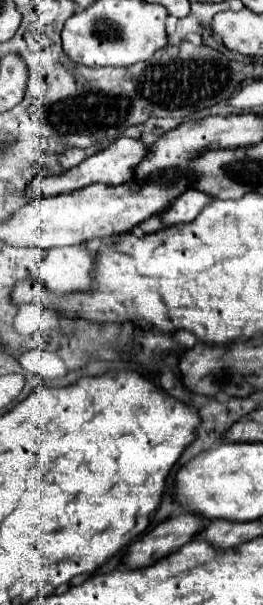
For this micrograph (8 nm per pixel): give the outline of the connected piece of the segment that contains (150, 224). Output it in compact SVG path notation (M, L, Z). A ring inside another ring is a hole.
M187 190L187 194L183 194L183 198L179 198L179 202L175 202L175 206L171 206L171 210L165 210L163 214L157 214L155 218L149 218L147 222L141 222L139 228L145 232L155 232L161 230L165 226L177 224L177 222L193 222L197 218L197 214L213 200L213 196L203 194L199 190Z

